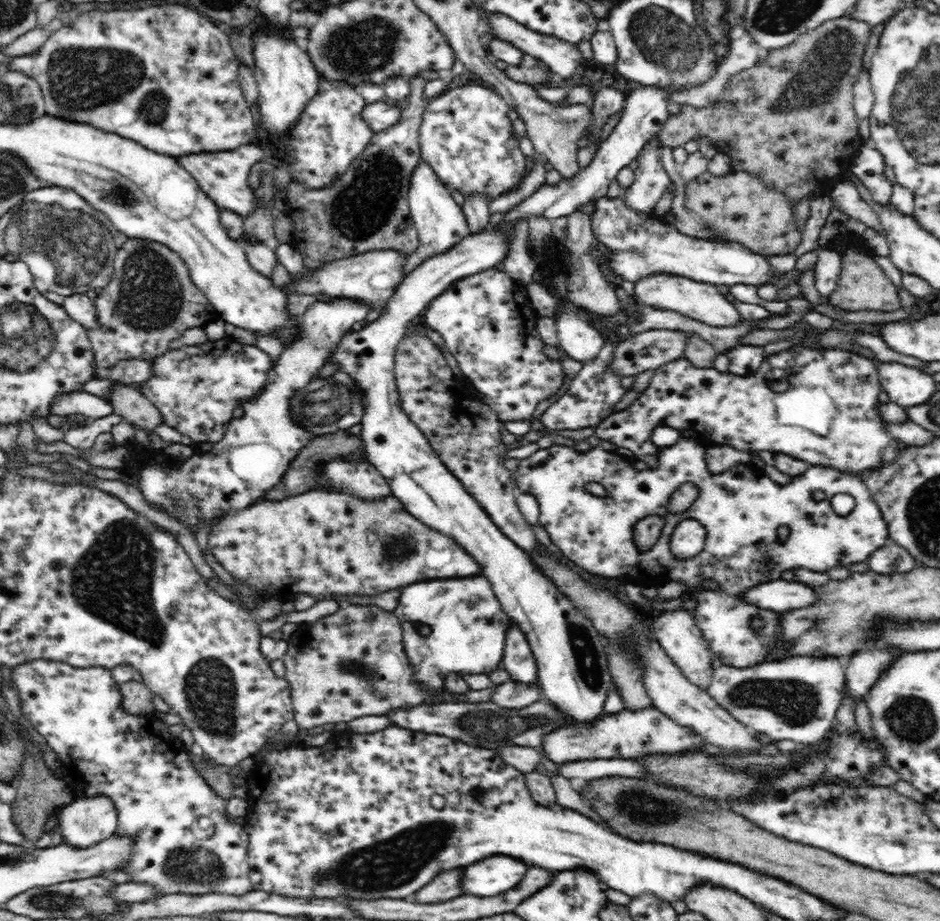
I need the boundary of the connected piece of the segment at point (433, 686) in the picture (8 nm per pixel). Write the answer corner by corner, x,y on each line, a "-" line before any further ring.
433,579
432,581
415,582
401,588
397,607
393,613
398,617
403,632
403,645
409,658
414,681
424,691
434,695
448,692
445,686
447,674
485,674
501,667
506,630
511,618
503,611
491,585
484,580
469,579

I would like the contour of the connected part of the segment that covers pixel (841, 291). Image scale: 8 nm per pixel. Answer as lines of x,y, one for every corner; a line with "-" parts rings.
844,235
838,236
838,240
832,240
832,243
830,242
826,249
835,249
843,254
841,273
836,279
836,287
830,294
828,302
842,310
850,311
881,310
892,312
900,308
898,291
892,281
884,275
882,268
874,261
874,256
877,254
875,251
870,254
866,245

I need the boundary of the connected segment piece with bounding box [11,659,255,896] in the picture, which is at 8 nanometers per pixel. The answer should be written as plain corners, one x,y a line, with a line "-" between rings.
34,659
19,665
11,670
12,682
18,688
22,715
32,724
36,732
48,743
48,746
56,752
62,764
62,772
68,778
69,788
79,798
92,796
107,796
114,803
118,813
115,834
125,836
131,840
131,855
129,863
122,872
130,874
134,882
149,884
159,894
228,894
232,896
244,896
255,890
249,878
248,866
248,833
245,826
234,823
225,816
225,800
220,798
199,775
193,765
185,746
180,740
158,740
154,732
148,732
148,722
142,716
134,716
126,713
122,707
122,695
120,685
112,679
111,669
104,667
76,668
68,663
56,662
54,660

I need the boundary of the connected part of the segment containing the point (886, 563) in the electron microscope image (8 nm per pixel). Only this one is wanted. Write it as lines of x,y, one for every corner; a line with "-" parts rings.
888,542
883,547
877,548
866,560
874,572
892,574
892,572
908,572
918,567
915,560
907,553
905,548
896,543

